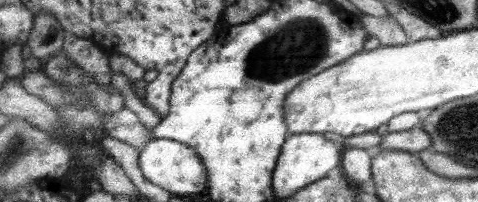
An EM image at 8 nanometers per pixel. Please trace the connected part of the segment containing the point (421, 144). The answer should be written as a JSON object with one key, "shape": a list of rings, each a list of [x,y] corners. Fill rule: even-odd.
{"shape":[[[416,125],[410,130],[387,132],[381,137],[381,143],[376,150],[401,150],[417,154],[430,148],[431,136],[423,128]]]}

